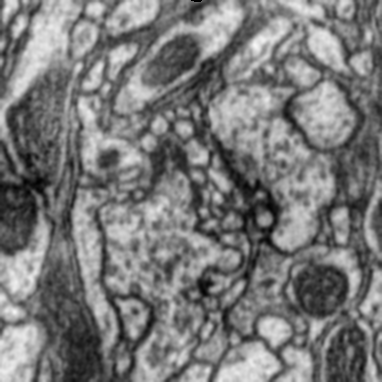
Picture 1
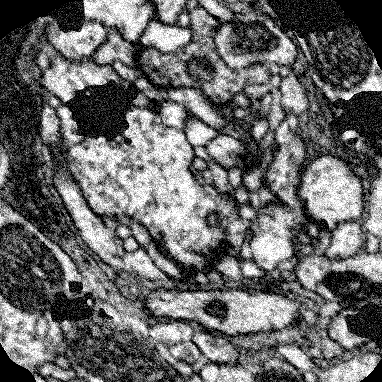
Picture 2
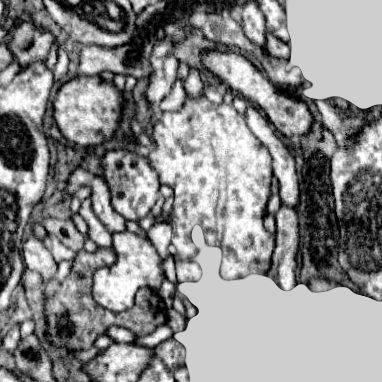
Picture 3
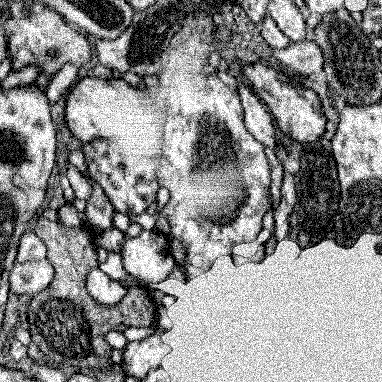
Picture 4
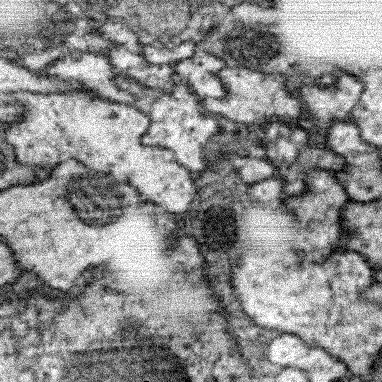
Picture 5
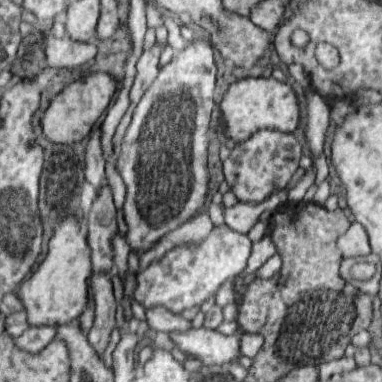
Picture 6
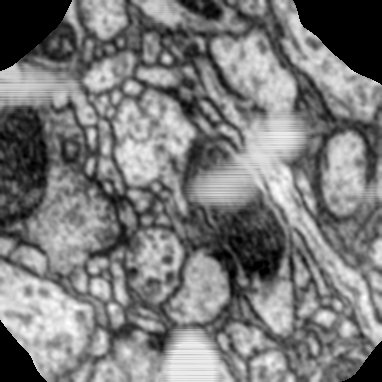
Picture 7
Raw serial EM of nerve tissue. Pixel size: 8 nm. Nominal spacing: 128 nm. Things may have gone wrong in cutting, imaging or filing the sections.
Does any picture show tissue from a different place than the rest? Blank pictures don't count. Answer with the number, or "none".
5

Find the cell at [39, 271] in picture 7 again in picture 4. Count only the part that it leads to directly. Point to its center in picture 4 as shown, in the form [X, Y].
[30, 247]

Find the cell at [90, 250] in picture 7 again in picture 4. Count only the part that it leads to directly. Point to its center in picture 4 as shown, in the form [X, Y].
[64, 322]

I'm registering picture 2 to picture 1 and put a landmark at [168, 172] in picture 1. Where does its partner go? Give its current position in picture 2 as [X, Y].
[181, 220]

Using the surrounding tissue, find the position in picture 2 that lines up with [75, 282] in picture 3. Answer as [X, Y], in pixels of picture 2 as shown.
[235, 51]

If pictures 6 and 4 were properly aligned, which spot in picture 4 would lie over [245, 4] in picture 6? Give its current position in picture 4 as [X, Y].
[136, 4]

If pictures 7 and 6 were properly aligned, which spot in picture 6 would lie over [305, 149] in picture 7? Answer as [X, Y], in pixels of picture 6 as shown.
[75, 155]

